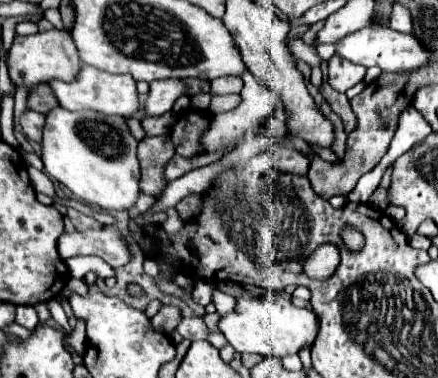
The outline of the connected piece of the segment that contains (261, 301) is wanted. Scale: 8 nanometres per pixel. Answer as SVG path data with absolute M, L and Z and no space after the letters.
M269 293L265 297L241 297L233 313L227 313L219 321L221 333L227 337L237 353L257 353L261 357L275 355L279 359L287 355L299 355L301 349L313 349L319 335L319 319L311 309L295 307L287 297Z

